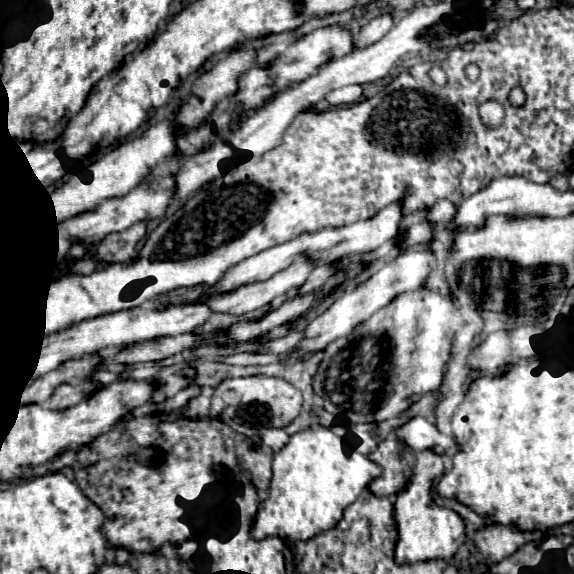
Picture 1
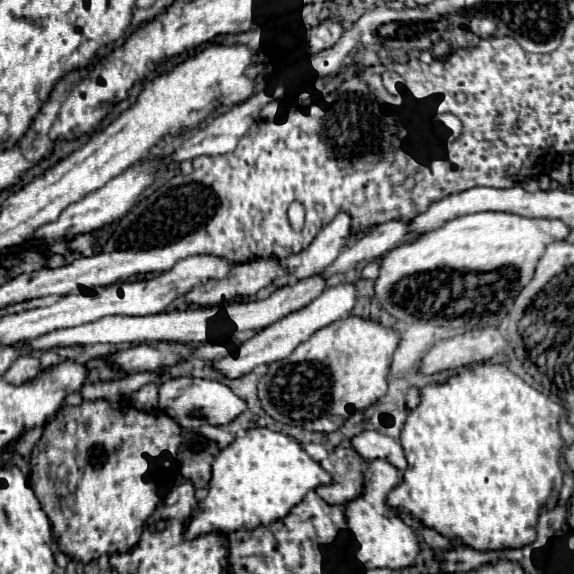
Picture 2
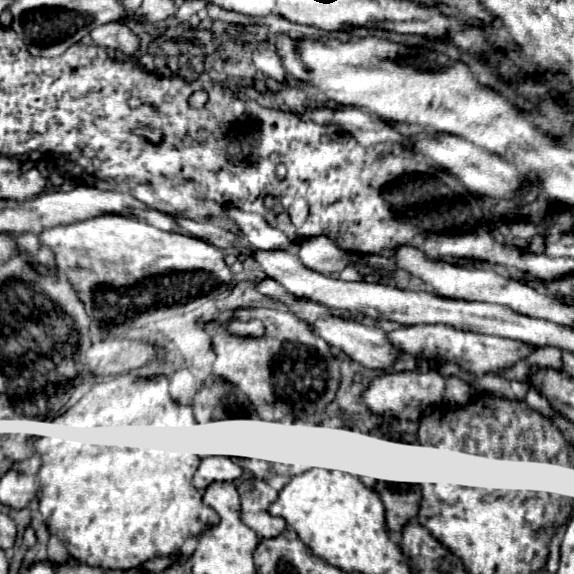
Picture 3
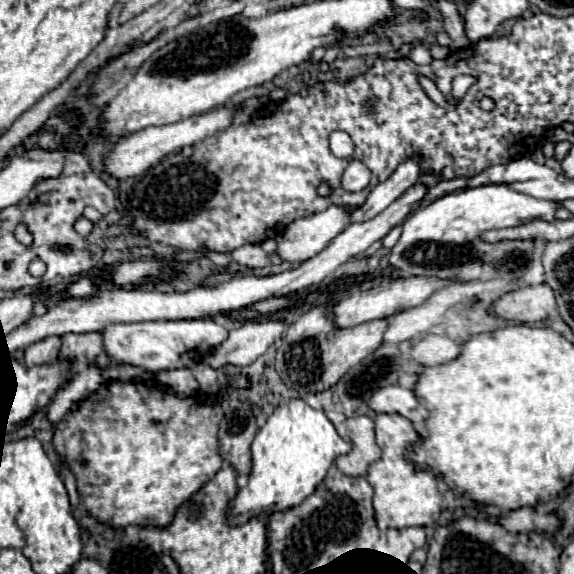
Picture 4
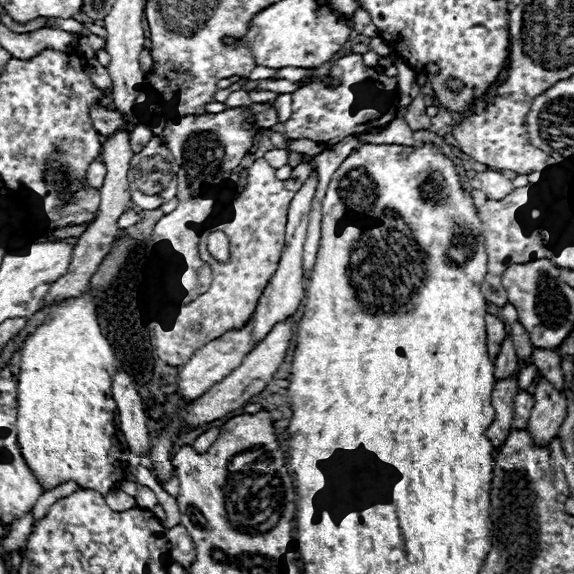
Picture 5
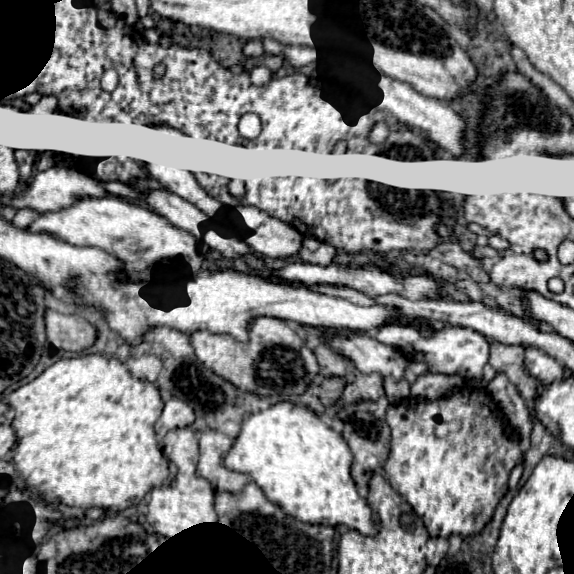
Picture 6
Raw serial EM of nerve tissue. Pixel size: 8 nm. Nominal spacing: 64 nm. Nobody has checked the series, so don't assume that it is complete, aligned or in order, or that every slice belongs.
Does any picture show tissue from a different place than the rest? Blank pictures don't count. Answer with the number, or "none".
5

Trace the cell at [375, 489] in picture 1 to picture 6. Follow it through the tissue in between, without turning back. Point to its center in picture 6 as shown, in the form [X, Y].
[213, 445]

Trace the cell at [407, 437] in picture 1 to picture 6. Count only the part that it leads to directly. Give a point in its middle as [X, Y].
[174, 414]

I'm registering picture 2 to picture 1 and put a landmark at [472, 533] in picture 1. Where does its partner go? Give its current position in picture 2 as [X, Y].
[425, 549]

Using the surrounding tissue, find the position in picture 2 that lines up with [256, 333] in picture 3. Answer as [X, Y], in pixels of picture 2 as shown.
[338, 358]

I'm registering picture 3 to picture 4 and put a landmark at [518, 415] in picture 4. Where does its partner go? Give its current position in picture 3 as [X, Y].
[118, 480]

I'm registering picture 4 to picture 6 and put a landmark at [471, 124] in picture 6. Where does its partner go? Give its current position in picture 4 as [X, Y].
[120, 142]

